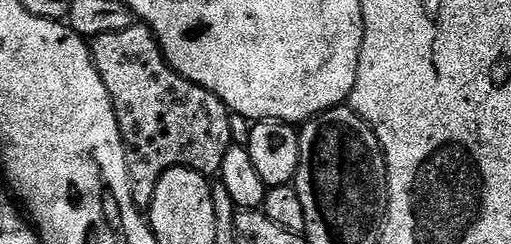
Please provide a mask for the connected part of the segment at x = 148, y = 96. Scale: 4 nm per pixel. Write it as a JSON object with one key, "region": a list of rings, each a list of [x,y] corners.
{"region":[[[133,24],[122,32],[100,34],[91,39],[90,49],[94,64],[102,76],[102,84],[106,84],[106,92],[110,92],[116,109],[118,128],[124,141],[124,151],[128,161],[128,179],[136,206],[147,208],[152,205],[154,188],[158,188],[158,180],[175,166],[185,166],[205,176],[219,175],[222,160],[234,144],[233,115],[227,104],[218,100],[218,96],[186,80],[173,68],[164,58],[164,53],[160,50],[160,42],[150,27]]]}

